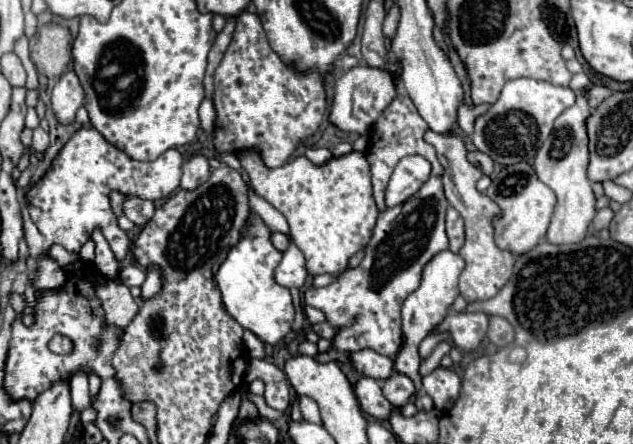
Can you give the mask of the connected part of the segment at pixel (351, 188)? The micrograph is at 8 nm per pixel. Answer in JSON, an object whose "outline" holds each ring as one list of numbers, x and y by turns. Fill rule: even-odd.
{"outline":[[256,150,238,154,238,160,250,174,256,194,286,216,290,238,302,250,310,274,344,272,350,256,370,242,376,224,376,202,372,200,370,164,362,152,332,158,324,166,314,166,300,156,274,170,264,166]]}

